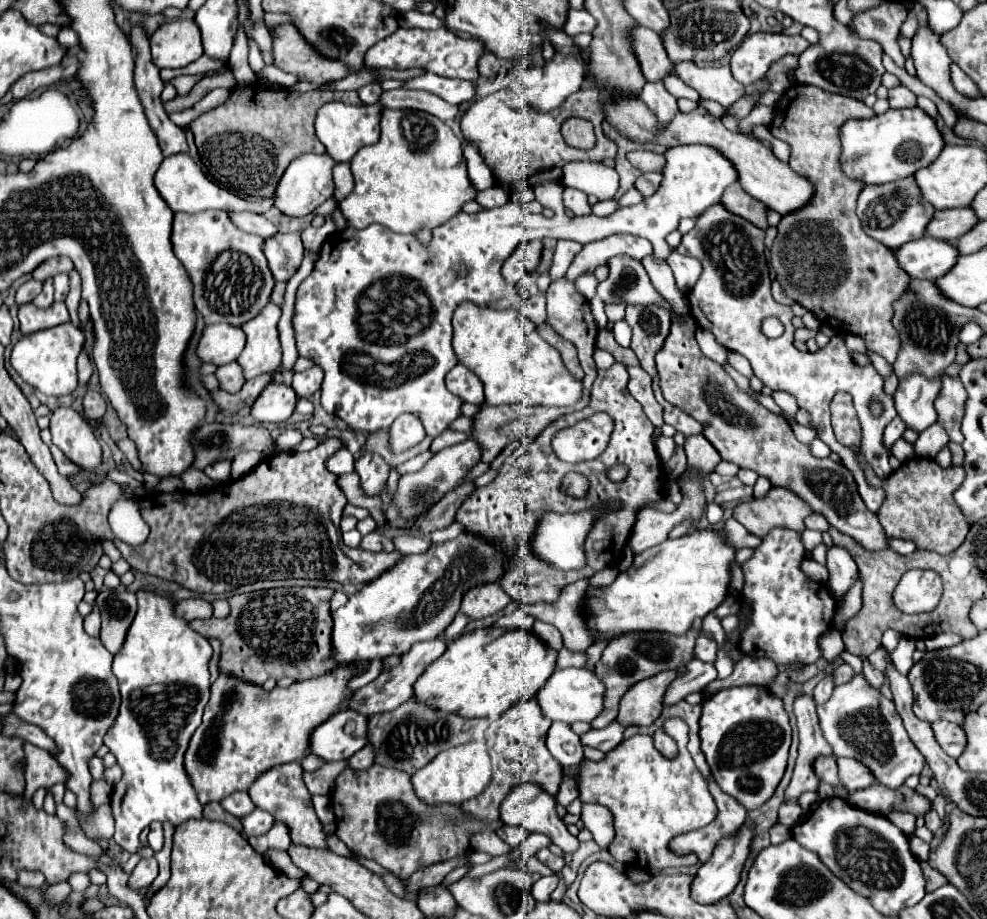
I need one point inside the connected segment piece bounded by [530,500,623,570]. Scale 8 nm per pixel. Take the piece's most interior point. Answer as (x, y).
(559, 539)

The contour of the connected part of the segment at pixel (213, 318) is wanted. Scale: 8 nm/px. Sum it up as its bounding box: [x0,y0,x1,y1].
[172,210,274,326]

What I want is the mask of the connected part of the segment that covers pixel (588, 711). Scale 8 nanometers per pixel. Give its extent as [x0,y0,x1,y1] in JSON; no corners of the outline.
[536,668,604,722]

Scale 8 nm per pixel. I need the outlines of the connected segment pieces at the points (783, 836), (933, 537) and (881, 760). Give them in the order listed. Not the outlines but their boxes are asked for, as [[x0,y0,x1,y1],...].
[[770,824,790,844],[878,458,970,554],[818,674,924,788]]

